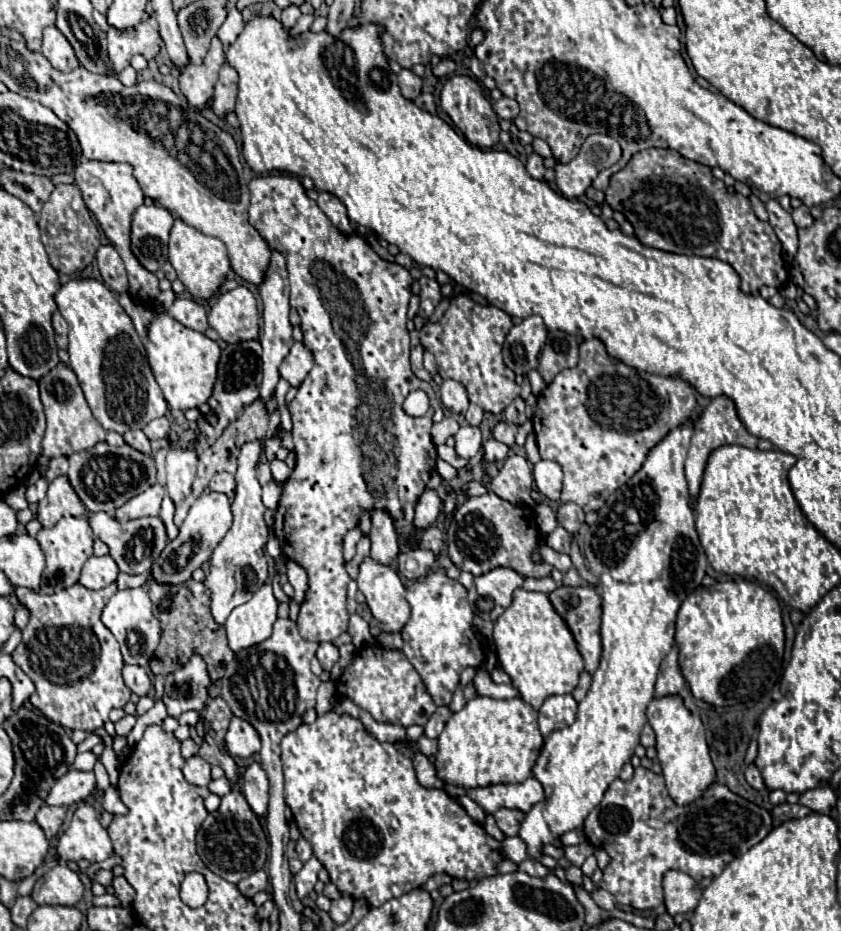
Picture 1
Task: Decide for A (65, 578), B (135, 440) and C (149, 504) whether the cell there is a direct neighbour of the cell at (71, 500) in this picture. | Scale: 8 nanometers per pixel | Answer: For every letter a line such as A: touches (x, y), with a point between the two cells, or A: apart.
A: touches (64, 516)
B: apart
C: apart

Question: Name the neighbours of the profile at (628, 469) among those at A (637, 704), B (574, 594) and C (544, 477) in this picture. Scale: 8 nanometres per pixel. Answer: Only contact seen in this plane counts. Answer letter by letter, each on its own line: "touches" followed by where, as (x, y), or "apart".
A: touches (643, 461)
B: apart
C: touches (562, 474)

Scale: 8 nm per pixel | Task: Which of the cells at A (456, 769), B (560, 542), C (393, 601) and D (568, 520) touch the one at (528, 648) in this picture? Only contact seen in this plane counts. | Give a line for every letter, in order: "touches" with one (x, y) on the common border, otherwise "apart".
A: touches (529, 703)
B: apart
C: apart
D: apart

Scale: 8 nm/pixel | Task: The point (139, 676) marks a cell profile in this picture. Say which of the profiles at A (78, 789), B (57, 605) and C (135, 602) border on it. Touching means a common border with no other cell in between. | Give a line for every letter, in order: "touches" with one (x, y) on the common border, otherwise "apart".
A: apart
B: touches (124, 680)
C: touches (136, 664)

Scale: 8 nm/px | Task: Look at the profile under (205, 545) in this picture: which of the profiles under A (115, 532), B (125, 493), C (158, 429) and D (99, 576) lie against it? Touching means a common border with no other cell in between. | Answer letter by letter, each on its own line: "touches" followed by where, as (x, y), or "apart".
A: touches (157, 556)
B: apart
C: apart
D: apart

